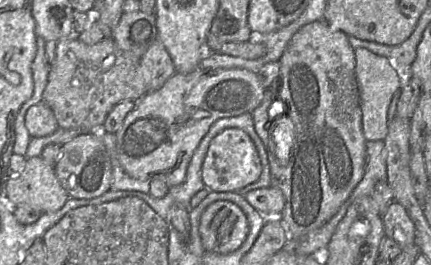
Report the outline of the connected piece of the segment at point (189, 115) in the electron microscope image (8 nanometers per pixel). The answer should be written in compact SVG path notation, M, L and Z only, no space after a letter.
M206 69L182 74L176 72L158 90L146 93L126 116L116 134L116 156L124 171L132 178L148 181L164 180L168 187L184 182L192 155L211 125L218 119L253 111L264 99L265 88L257 75L247 69Z

